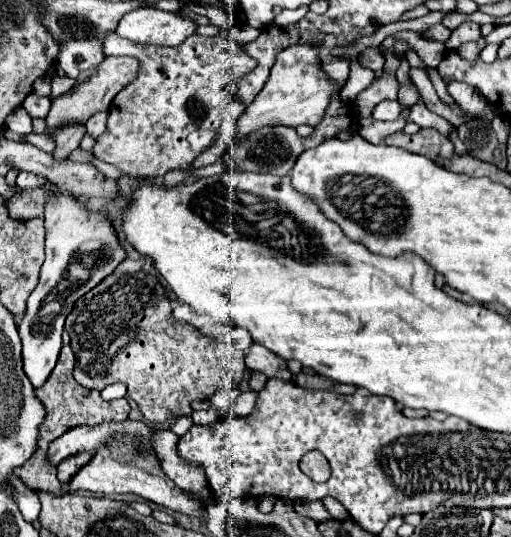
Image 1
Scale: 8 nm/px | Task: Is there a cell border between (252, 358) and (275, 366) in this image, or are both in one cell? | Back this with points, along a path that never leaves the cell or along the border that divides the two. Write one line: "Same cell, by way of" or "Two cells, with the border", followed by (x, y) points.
Same cell, by way of (263, 361)

